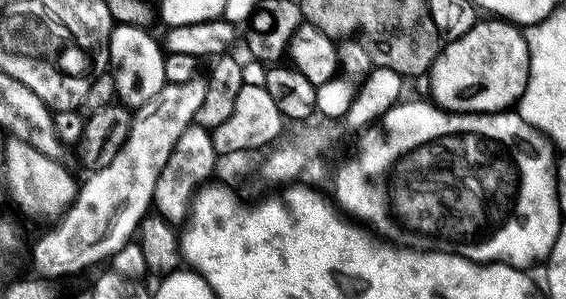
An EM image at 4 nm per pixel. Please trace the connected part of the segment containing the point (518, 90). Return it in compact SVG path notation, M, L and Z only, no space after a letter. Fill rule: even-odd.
M483 17L475 22L473 29L461 37L444 42L439 55L433 61L431 77L431 95L435 106L445 111L506 111L518 104L525 93L529 81L529 45L527 36L516 24L498 17Z

